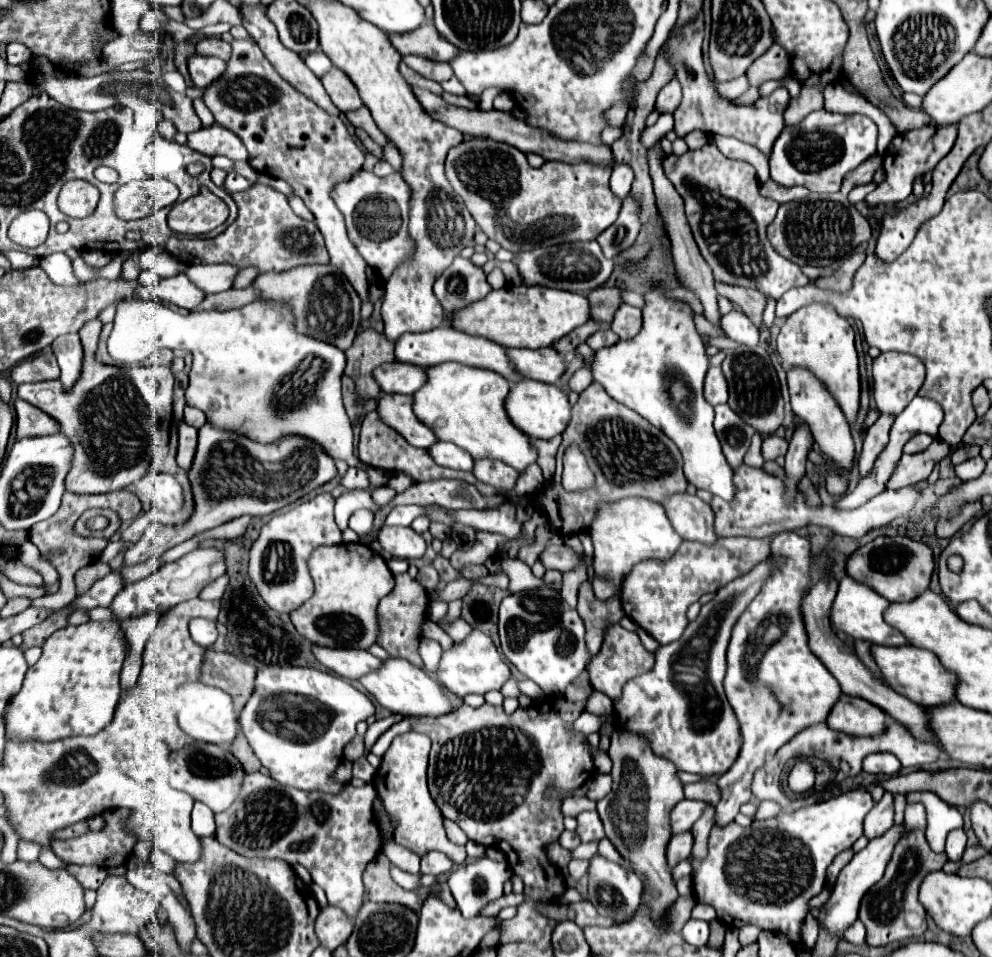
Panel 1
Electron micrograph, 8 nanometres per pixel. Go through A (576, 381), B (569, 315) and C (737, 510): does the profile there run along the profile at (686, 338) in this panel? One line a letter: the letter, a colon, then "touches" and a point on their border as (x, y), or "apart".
A: touches (591, 373)
B: apart
C: touches (736, 490)

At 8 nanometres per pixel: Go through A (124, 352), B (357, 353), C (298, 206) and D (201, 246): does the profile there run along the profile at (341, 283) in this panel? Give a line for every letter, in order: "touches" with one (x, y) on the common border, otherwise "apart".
A: touches (300, 331)
B: touches (352, 341)
C: apart
D: touches (294, 267)

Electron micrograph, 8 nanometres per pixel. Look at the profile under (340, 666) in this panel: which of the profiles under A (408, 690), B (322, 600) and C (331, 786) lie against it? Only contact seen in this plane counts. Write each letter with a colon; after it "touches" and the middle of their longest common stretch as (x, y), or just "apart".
A: touches (371, 672)
B: touches (339, 648)
C: touches (338, 675)

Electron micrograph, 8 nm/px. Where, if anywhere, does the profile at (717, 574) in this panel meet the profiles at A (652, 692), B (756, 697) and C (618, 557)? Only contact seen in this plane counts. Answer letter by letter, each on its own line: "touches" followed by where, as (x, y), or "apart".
A: touches (740, 575)
B: touches (768, 550)
C: touches (643, 562)

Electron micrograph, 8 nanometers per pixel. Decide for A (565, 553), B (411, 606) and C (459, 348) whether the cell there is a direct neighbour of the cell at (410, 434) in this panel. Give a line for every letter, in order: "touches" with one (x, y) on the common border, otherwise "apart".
A: apart
B: apart
C: apart

